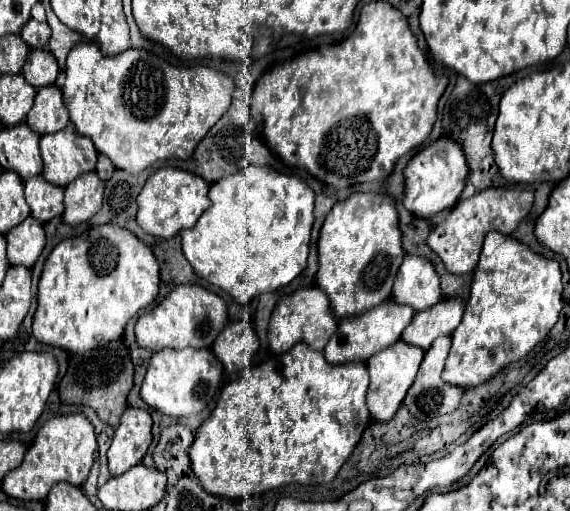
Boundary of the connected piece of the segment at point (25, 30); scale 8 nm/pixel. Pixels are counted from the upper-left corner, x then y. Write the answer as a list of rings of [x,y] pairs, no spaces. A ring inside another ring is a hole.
[[[29,20],[21,28],[21,38],[31,46],[31,48],[47,48],[47,40],[51,36],[51,28],[47,22],[39,20]]]

